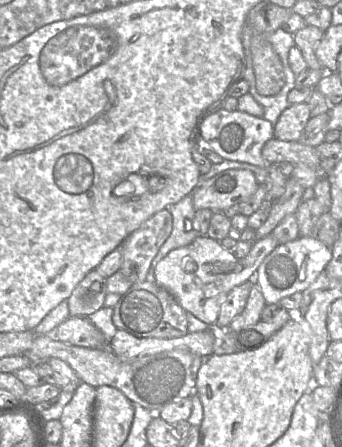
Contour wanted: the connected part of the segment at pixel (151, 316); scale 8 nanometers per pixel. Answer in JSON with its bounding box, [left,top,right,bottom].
[112,281,188,339]

